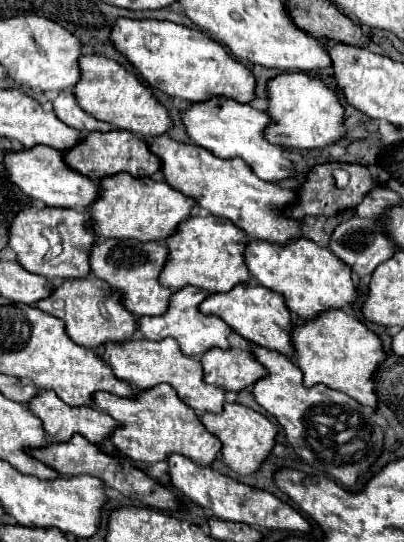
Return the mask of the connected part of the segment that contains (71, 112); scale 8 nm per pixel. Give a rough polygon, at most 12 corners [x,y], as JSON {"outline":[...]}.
{"outline":[[71,91],[53,101],[55,115],[79,133],[111,131],[85,113]]}

